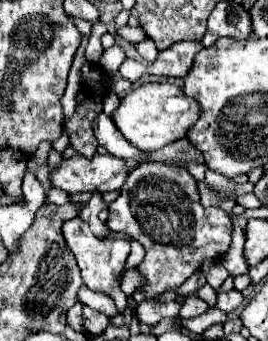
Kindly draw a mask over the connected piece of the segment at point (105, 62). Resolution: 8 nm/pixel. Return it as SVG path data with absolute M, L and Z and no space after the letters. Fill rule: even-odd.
M112 46L108 48L102 58L100 58L100 66L106 70L106 72L116 72L118 66L124 62L124 50L120 46Z

